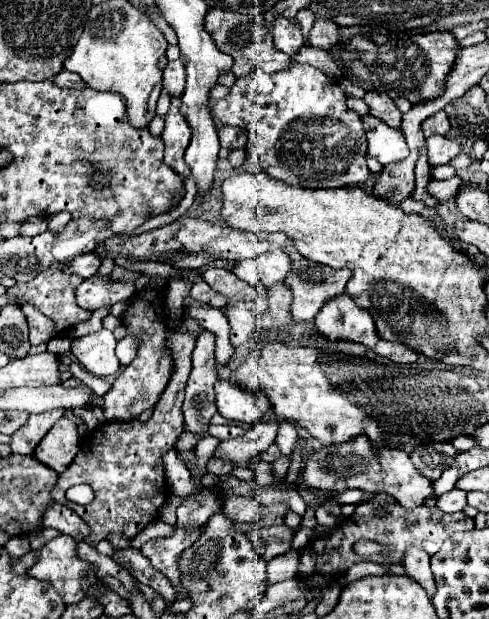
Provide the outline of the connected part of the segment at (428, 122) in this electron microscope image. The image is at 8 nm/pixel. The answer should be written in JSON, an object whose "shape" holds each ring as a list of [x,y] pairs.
{"shape":[[[444,110],[436,112],[434,116],[430,116],[430,118],[426,118],[422,122],[422,132],[424,132],[426,138],[430,138],[434,134],[442,134],[444,136],[448,130],[450,130],[450,122],[448,122],[448,116],[446,116]]]}

